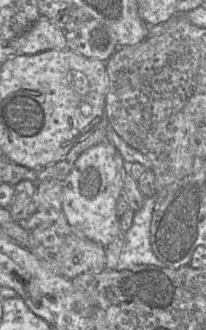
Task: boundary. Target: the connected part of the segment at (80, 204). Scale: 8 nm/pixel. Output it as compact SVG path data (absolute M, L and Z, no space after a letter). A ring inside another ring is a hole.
M105 141L84 151L62 183L62 212L84 237L105 248L119 229L116 201L123 190L124 160L115 146Z

